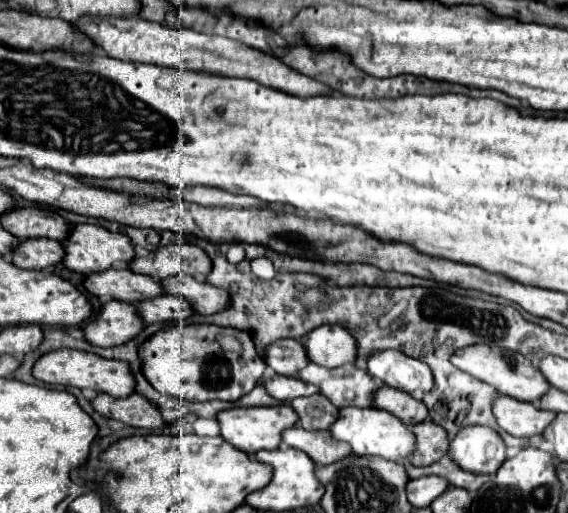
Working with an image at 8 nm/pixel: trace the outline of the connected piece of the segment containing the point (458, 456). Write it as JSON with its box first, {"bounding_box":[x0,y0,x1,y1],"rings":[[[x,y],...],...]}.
{"bounding_box":[449,425,507,475],"rings":[[[477,425],[459,431],[459,435],[451,441],[449,457],[471,473],[495,475],[507,459],[507,453],[505,443],[495,429]]]}

